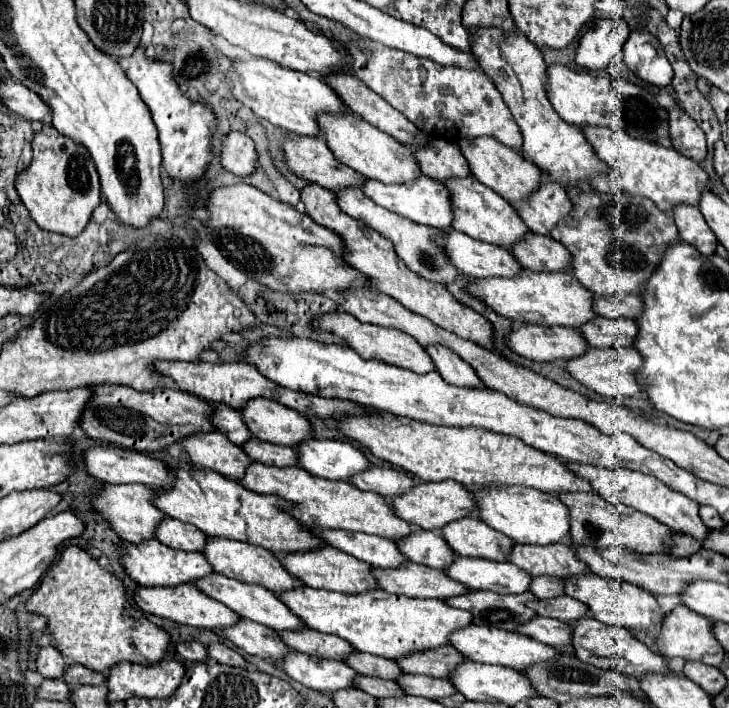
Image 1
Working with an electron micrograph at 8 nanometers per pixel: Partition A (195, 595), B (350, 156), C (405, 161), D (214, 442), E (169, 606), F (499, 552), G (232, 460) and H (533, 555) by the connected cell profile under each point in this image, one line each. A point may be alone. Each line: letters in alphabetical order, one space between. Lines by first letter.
A E
B C
D G
F
H

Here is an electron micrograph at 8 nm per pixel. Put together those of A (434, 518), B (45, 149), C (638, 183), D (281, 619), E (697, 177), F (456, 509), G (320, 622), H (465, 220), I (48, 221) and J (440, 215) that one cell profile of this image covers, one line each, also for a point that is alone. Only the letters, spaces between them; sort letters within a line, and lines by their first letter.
A F
B I
C E
D
G
H
J

